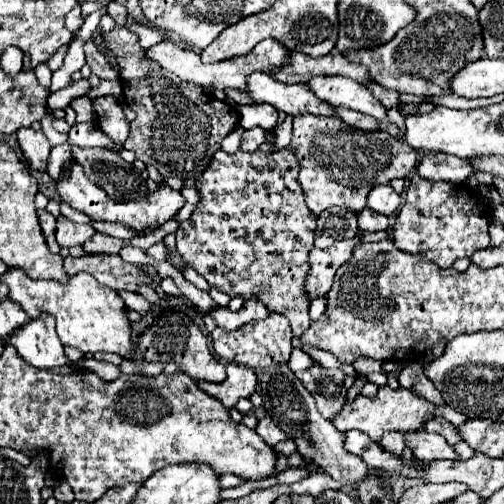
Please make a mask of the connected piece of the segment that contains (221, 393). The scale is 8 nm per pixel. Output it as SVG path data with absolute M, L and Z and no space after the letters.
M227 364L227 378L223 382L197 382L199 388L221 400L223 406L231 408L239 398L249 398L255 392L257 376L251 368L239 364Z

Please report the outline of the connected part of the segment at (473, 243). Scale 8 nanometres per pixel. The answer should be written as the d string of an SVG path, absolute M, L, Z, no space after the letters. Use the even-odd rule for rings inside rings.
M417 174L411 178L411 184L405 194L405 204L401 206L397 220L393 224L393 242L399 250L405 250L413 256L427 258L435 262L439 268L449 268L457 258L471 258L477 250L489 246L489 202L475 194L473 190L465 190L463 184L451 184L451 182L427 182L425 178L419 178Z

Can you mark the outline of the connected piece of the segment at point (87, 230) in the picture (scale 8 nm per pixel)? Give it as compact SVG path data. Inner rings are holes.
M65 216L57 218L57 242L59 246L83 246L95 234L89 224L75 224Z

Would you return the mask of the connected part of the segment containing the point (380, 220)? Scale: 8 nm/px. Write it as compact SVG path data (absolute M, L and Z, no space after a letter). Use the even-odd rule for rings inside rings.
M363 208L363 210L357 214L357 218L359 218L359 228L361 228L363 232L387 230L387 226L389 226L387 216L383 216L383 214L373 214L373 212L367 210L367 208Z

